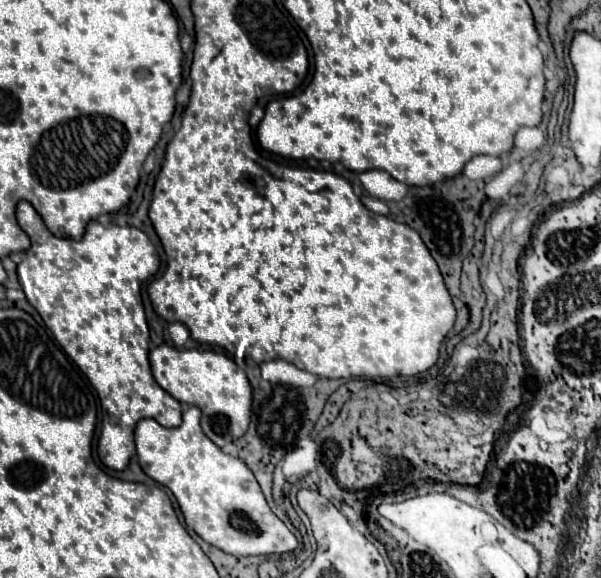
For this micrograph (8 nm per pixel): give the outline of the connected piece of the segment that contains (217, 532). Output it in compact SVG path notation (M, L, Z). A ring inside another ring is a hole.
M190 406L184 410L182 424L178 428L164 428L152 418L144 418L136 424L134 432L136 440L136 454L138 462L146 476L156 480L158 484L172 490L172 494L178 500L178 506L184 514L184 522L208 544L234 554L234 556L256 556L256 554L282 554L290 552L298 546L298 540L294 534L286 528L286 524L270 510L270 506L264 500L264 494L250 472L250 468L234 456L224 454L200 428L200 410L196 406Z

